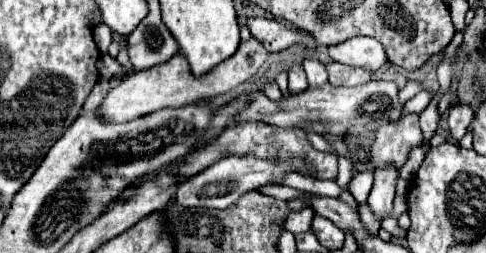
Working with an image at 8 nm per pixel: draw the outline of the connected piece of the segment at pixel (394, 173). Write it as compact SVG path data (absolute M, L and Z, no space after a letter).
M385 166L381 170L375 170L375 184L369 194L369 206L381 218L387 218L391 212L397 176L399 176L399 170L395 170L395 166Z

